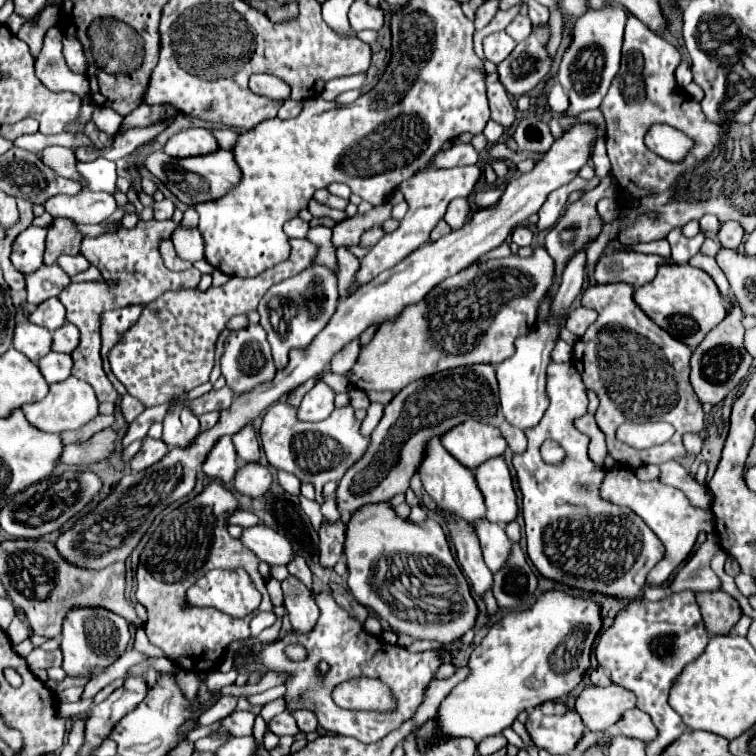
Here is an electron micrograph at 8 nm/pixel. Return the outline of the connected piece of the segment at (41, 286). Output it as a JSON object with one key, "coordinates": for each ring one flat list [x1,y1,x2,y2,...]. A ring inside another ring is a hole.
{"coordinates":[[58,264,52,266,40,266,36,272,24,274,26,280,26,292,30,304,42,304,44,300,58,296,62,288,66,288,72,280]]}

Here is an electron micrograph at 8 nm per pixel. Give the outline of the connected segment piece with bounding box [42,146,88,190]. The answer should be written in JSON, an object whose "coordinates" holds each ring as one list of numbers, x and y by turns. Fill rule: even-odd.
{"coordinates":[[48,146,42,150,42,162,56,170,56,174,60,174,62,178,70,178,70,180,76,180,80,182,80,186,86,190,88,184,86,180,80,176,80,172,76,170,76,156,74,156,74,150,72,148,64,148,64,146]]}

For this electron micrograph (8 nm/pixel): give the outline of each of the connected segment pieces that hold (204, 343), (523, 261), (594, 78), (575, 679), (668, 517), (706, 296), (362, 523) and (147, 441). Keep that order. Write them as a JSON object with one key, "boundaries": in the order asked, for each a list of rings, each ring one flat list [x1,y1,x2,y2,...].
{"boundaries":[[[290,238,289,243,292,247,290,258,271,269,264,270,254,278,232,278,224,286,218,286,218,288,212,286,206,292,200,292,198,288,168,292,168,294,164,294,164,298,158,298,156,302,150,302,148,306,144,306,138,322,128,330,128,334,124,334,124,338,110,352,112,372,126,386,128,394,138,398,144,406,158,406,158,404,170,402,170,398,180,396,182,392,188,392,190,388,196,388,196,386,208,382,210,372,214,368,216,340,218,340,220,332,226,328,226,322,236,314,248,314,248,312,256,310,260,298,266,294,266,290,272,284,281,282,284,280,284,276,286,278,296,276,308,264,312,264,312,260,316,258,318,248,310,240]],[[536,248,532,256,508,256,500,260,488,260,486,264,472,264,460,274,446,278,424,302,416,306,408,306,396,322,384,322,372,342,360,350,360,356,354,368,346,374,350,384,360,390,376,390,376,392,400,392,414,380,420,380,428,374,436,374,440,370,476,364,476,362,492,362,494,366,504,362,514,354,514,340,526,330,532,328,538,316,538,308,548,292,554,290,554,260,546,252,546,248]],[[620,6,586,10,576,20,572,28,572,42,562,56,558,76,556,76,570,98,572,110,598,108,602,98,606,96,620,68,620,50,622,50,622,36,624,36,626,20,628,20,628,12]],[[556,588,550,592,544,592,538,596,534,606,530,610,522,612,508,612,504,614,488,632,488,636,482,640,480,646,470,656,470,676,460,682,440,704,436,712,434,722,434,734,428,738,416,736,418,750,426,752,432,746,442,744,448,738,472,738,474,742,480,742,486,736,500,734,506,726,512,726,516,716,526,710,530,712,534,706,546,700,564,698,568,692,576,688,576,684,582,680,582,674,590,666,590,650,594,644,596,634,600,632,602,620,600,620,600,608,590,598,578,598,570,596,568,592]],[[618,468,606,470,606,476,600,484,600,496,604,500,610,500,612,504,630,508,662,540,666,554,664,554,662,562,658,562,648,574,648,584,652,584,652,586,666,582,670,578,670,574,688,558,688,554,692,552,694,542,702,530,706,530,706,532,714,530,714,514,710,510,692,506,682,490,670,488,670,486,660,486,660,482,656,482,656,480,642,482,636,478,634,472,628,472,628,470,618,470]],[[690,264,660,266,656,278,634,292,634,300,658,326,690,348,696,348,704,336,726,318,726,304,718,286,704,270]],[[390,502,366,504,346,524,344,556,350,572,348,588,354,598,378,618,384,618,392,630,398,630,400,646,410,646,418,638,450,644,474,626,476,602,436,518,430,518,426,524,414,524,398,518]],[[150,436,142,438,142,448,140,452,130,460,130,468,140,472,146,470,148,466,156,464,160,458,164,458,164,454,168,454,168,446,162,440,154,440]]]}

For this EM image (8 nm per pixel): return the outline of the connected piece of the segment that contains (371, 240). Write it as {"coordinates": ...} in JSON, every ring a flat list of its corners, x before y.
{"coordinates":[[376,224,374,228,370,228,370,230,366,230,364,234,362,234,362,238,360,238,360,246,366,246,366,248,372,248,380,238,384,236,384,232,382,232,382,226,380,224]]}

